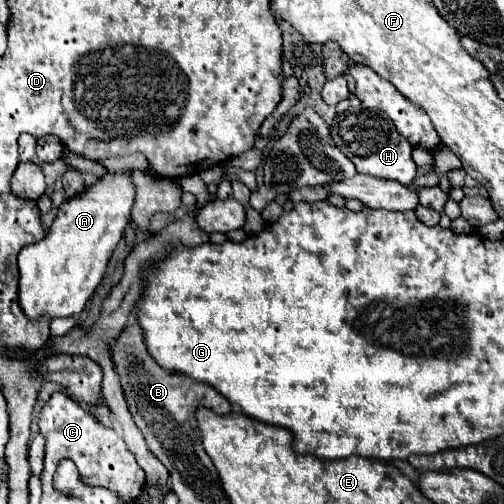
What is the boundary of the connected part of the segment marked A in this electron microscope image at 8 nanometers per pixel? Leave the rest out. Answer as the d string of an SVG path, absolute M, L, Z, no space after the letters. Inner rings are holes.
M122 169L122 171L108 171L106 175L98 177L98 181L90 187L86 187L82 193L66 199L60 209L58 215L52 223L52 227L48 229L48 235L36 243L36 245L28 245L20 251L18 255L18 267L20 267L20 291L18 291L18 299L20 299L20 307L24 309L24 313L28 317L40 317L40 315L48 315L48 317L76 317L82 313L86 301L92 297L92 293L96 291L96 287L100 285L106 265L118 245L118 241L122 239L124 227L130 221L130 211L132 211L132 203L134 203L134 195L136 195L136 187L132 183L132 169Z

